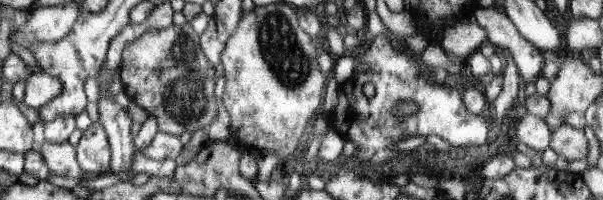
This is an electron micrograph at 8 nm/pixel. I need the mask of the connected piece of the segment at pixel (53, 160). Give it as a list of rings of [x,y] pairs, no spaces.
[[[41,139],[37,151],[44,157],[50,175],[61,175],[69,179],[77,179],[85,175],[76,158],[76,147],[68,141],[51,143]]]

